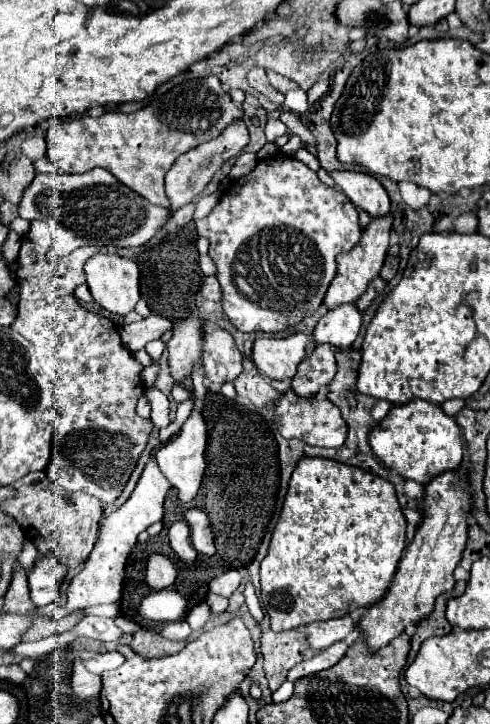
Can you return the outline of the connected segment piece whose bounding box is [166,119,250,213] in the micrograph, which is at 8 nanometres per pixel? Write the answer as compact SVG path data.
M236 119L234 123L230 123L230 127L226 127L222 131L222 135L218 135L216 139L212 139L210 143L202 143L196 149L188 151L186 155L182 155L174 167L166 173L166 195L170 199L170 213L180 209L182 205L194 201L202 189L208 185L208 181L212 179L212 175L222 167L224 161L228 161L230 157L236 157L242 153L242 149L250 143L250 133L248 127L244 123L244 119Z

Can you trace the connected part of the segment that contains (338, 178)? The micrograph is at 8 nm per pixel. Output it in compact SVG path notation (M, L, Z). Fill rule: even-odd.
M332 171L330 177L336 181L336 187L370 217L380 217L390 211L388 193L372 175L358 171Z

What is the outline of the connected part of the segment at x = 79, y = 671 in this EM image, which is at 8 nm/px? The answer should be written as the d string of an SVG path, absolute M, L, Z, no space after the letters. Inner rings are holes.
M80 659L74 661L74 673L72 673L72 689L78 697L98 697L102 689L102 681L98 675L88 673Z

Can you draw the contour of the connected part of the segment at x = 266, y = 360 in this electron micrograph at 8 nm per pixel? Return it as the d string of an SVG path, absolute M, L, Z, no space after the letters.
M294 333L288 337L260 337L254 341L252 359L266 377L288 379L296 375L298 363L314 349L314 337L306 333Z

